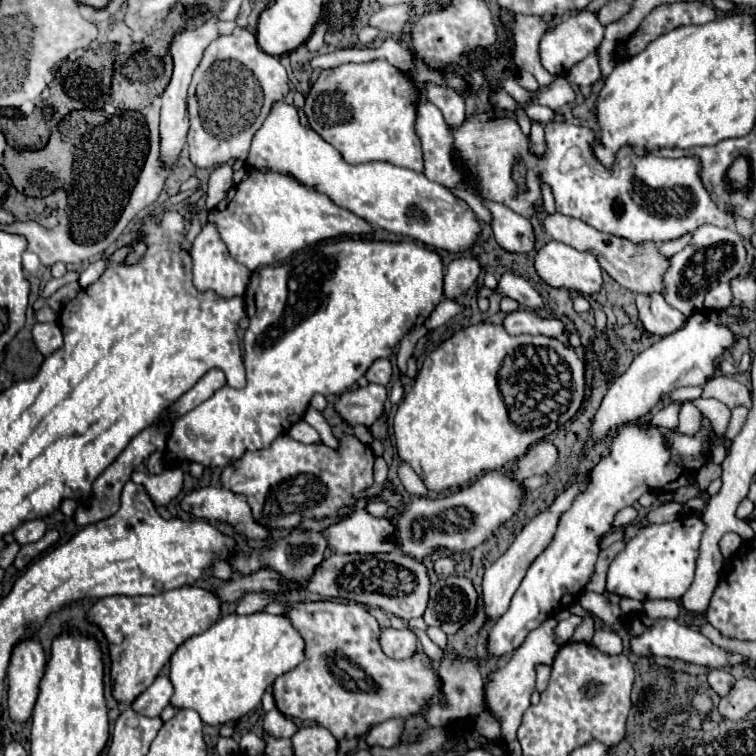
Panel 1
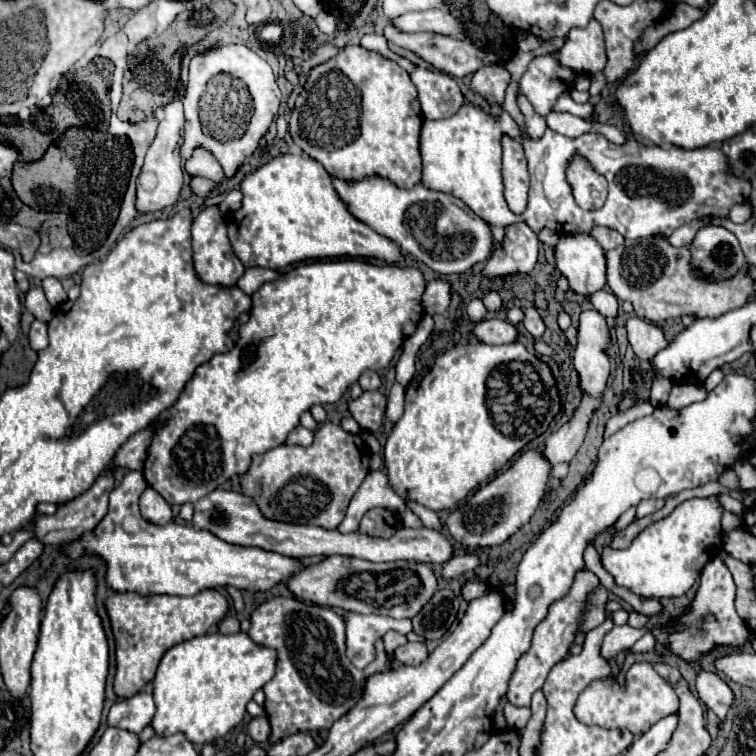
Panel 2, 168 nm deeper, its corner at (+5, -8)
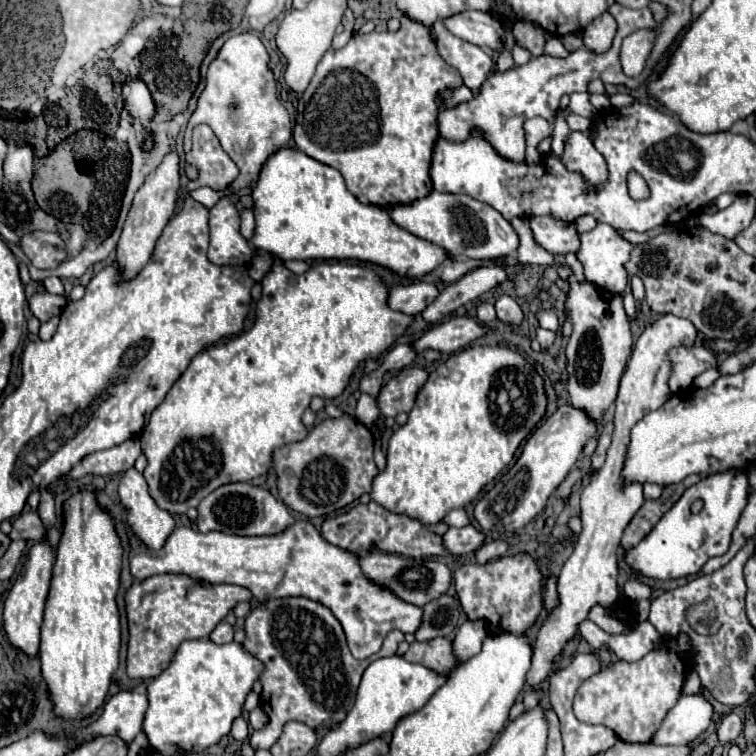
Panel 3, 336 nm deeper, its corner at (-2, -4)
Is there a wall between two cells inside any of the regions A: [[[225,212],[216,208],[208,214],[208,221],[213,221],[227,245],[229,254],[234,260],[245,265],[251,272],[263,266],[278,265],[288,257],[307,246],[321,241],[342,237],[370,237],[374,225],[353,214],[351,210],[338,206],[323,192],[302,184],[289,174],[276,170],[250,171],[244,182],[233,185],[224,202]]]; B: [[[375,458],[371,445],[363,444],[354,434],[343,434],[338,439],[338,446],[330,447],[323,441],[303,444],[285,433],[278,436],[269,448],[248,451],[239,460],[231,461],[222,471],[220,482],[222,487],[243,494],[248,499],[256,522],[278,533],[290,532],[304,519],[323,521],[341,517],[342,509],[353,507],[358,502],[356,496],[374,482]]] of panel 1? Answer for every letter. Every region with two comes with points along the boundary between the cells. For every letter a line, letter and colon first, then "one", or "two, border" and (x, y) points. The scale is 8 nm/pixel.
A: one
B: one

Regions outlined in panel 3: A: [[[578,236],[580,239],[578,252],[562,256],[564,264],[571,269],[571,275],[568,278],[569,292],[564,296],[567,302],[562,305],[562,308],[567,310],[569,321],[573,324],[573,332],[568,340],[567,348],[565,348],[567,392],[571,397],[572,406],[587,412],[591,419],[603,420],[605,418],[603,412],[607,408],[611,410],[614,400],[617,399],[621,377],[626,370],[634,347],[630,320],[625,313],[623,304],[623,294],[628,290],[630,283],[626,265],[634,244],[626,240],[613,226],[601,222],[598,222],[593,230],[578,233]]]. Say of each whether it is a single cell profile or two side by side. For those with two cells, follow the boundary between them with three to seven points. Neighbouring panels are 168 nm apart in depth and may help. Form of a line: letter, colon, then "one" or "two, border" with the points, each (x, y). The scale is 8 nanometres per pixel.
A: two, border (576, 253), (583, 274), (589, 281), (622, 295)

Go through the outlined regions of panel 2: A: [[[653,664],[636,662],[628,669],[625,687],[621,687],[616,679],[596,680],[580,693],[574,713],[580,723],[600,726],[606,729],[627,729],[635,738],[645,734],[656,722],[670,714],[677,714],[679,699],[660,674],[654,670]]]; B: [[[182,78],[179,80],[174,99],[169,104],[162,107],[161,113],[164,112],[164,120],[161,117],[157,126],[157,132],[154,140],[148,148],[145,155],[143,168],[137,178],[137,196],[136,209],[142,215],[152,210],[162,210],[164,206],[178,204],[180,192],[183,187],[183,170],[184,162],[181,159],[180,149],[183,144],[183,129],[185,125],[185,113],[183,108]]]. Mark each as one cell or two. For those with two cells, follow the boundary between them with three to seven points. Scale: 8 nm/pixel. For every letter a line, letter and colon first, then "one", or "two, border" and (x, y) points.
A: one
B: one

